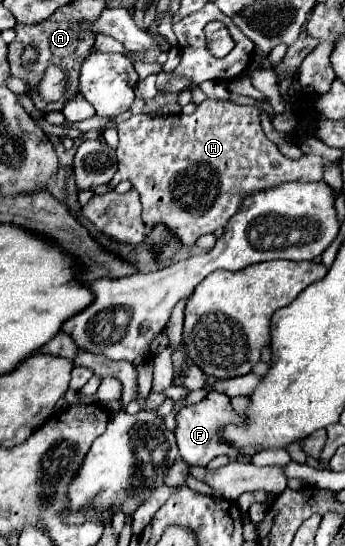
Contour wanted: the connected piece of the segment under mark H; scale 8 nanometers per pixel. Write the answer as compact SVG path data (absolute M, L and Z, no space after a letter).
M213 98L203 100L191 116L169 114L151 118L149 114L137 114L131 116L129 120L119 122L117 130L119 130L117 146L119 168L111 184L115 186L115 180L129 180L141 196L143 222L149 228L153 228L155 224L163 224L183 244L195 244L199 236L215 232L217 228L225 228L229 218L241 208L243 200L249 194L291 180L303 182L321 180L323 166L329 164L329 160L321 156L301 156L297 160L285 158L279 152L279 148L271 140L267 140L261 128L259 110L255 106L237 106L233 102L221 102Z

